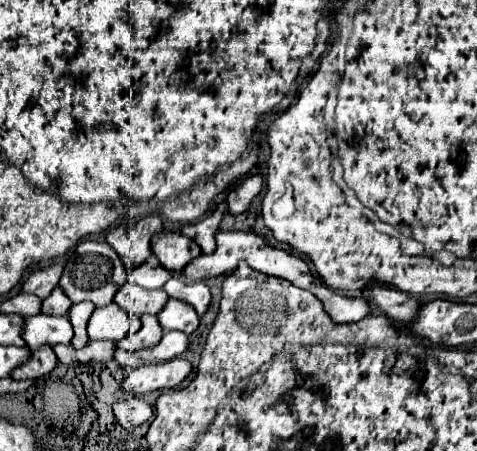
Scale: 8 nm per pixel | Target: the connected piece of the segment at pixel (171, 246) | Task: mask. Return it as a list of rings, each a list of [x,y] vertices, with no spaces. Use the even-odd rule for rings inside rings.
[[[164,232],[152,240],[154,256],[172,272],[180,272],[190,260],[200,256],[200,248],[194,240],[182,236],[180,232]]]

